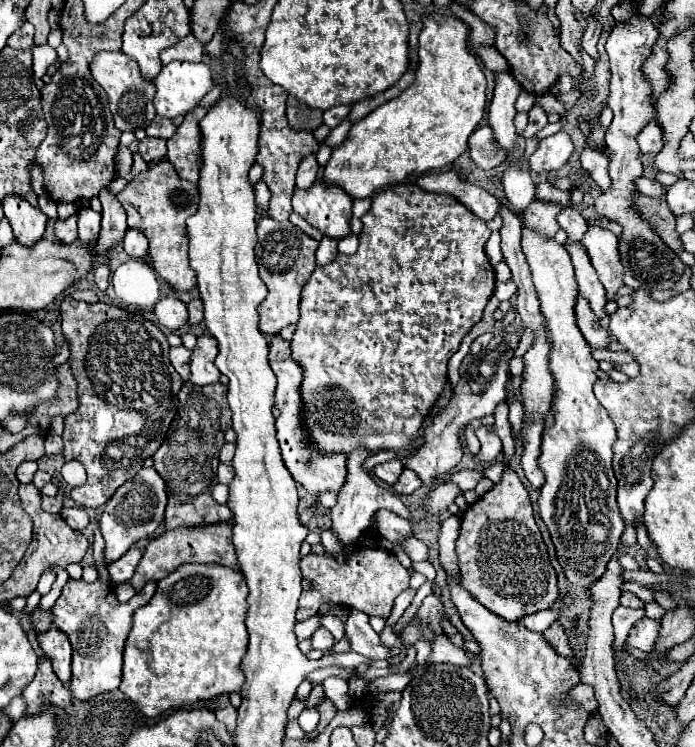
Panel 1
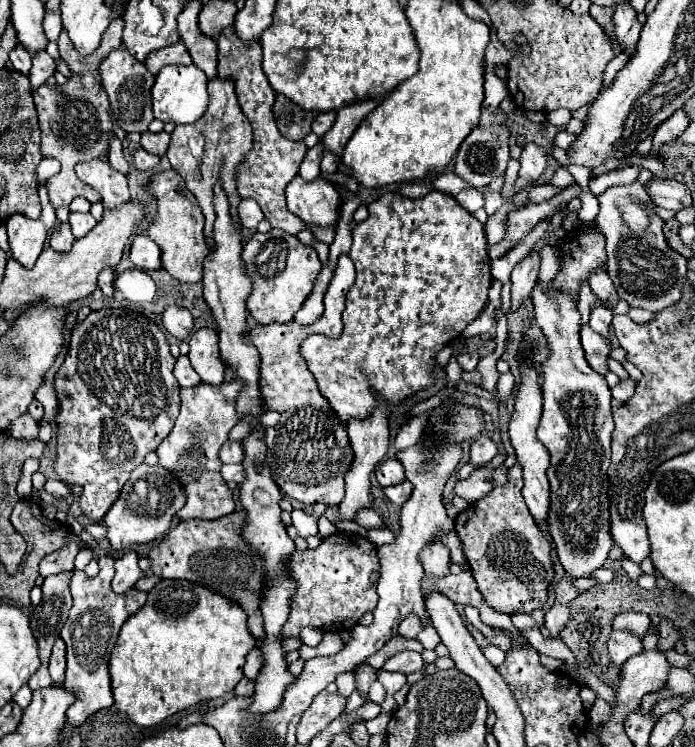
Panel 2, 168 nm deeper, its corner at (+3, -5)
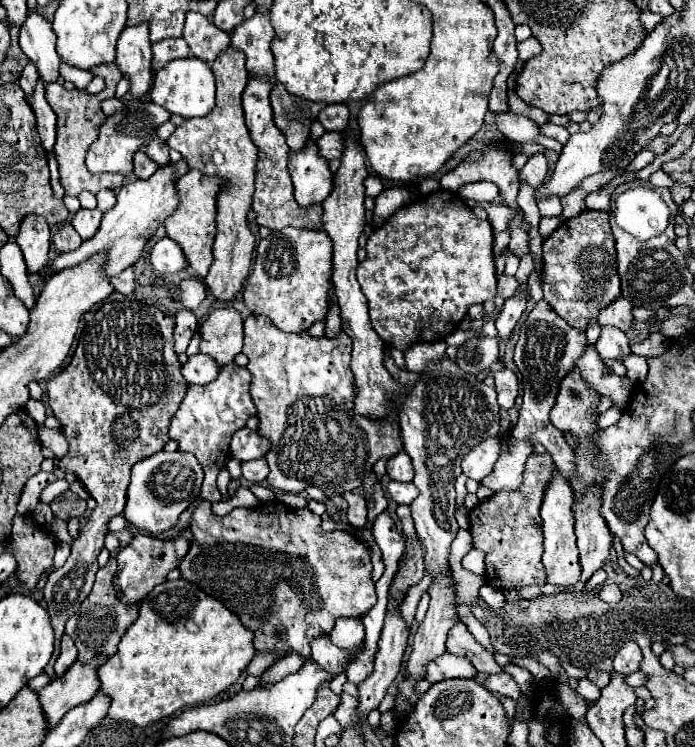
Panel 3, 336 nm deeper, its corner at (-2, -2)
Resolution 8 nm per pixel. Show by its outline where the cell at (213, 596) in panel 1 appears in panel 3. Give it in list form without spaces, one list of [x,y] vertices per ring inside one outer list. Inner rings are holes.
[[[182,578],[166,580],[152,588],[152,592],[148,592],[148,596],[140,602],[140,614],[122,636],[118,652],[98,668],[100,686],[112,698],[108,716],[136,726],[148,726],[170,718],[186,706],[208,702],[240,678],[254,654],[252,632],[244,628],[238,622],[238,616],[220,604],[220,600],[210,598],[196,584]]]

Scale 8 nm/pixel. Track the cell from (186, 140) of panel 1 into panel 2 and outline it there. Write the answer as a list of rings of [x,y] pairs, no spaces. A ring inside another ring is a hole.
[[[209,79],[209,107],[205,115],[191,123],[191,125],[177,125],[171,133],[171,143],[167,149],[167,157],[173,169],[183,177],[187,189],[197,197],[199,207],[205,215],[205,241],[209,247],[215,247],[213,241],[213,223],[215,223],[215,209],[213,209],[213,187],[221,181],[223,191],[229,199],[229,213],[233,225],[241,229],[241,221],[237,215],[237,205],[241,203],[241,195],[237,193],[237,167],[245,161],[245,155],[251,151],[253,131],[247,123],[247,117],[241,113],[235,95],[235,83],[231,79]]]

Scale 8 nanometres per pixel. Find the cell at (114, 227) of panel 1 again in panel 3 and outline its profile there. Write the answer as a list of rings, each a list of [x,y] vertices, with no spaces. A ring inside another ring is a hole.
[[[124,96],[120,98],[126,104],[126,112],[120,114],[112,114],[100,128],[100,136],[96,138],[96,142],[92,142],[88,156],[86,156],[86,166],[92,174],[102,174],[102,172],[112,172],[112,174],[122,174],[122,176],[130,176],[132,174],[132,156],[138,148],[146,146],[150,142],[150,136],[156,134],[156,128],[166,122],[170,118],[170,112],[166,112],[164,108],[152,104],[150,96],[144,98],[132,98],[132,96]]]

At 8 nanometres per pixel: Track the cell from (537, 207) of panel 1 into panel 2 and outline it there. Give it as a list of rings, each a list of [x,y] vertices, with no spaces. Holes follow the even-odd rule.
[[[529,253],[521,263],[515,265],[511,273],[511,311],[517,311],[525,305],[525,301],[531,297],[531,291],[537,281],[539,271],[539,255]]]

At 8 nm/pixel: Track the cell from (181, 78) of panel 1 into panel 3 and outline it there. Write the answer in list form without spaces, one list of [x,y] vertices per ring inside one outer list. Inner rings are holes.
[[[184,58],[184,60],[172,60],[154,76],[154,86],[150,92],[150,98],[154,104],[166,108],[170,114],[184,116],[184,118],[196,118],[206,116],[214,108],[214,74],[208,64],[202,60]]]

